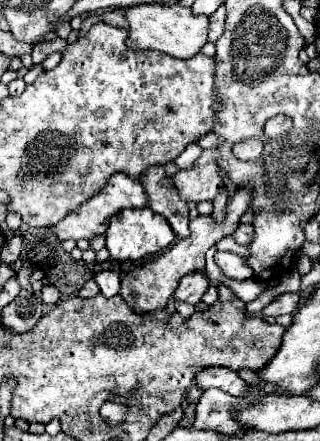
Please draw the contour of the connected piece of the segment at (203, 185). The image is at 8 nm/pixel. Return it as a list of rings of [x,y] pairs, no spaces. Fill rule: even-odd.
[[[203,150],[191,168],[179,170],[175,176],[167,176],[167,182],[177,188],[185,202],[213,200],[219,194],[223,180],[217,172],[219,166],[215,164],[215,156],[215,150]]]

